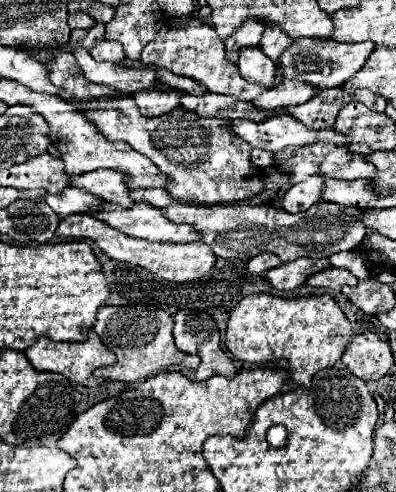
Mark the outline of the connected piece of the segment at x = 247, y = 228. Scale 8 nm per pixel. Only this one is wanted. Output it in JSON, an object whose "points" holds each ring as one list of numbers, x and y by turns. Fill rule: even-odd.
{"points":[[130,189,134,202,145,202,153,208,159,208,167,220,175,224,191,224,201,236,203,242,221,258,253,258,261,252,273,252,283,262,297,258,321,258,321,254,331,256,335,252,353,250,367,230,359,224,357,208,343,208,337,204,317,202,307,212,287,214,273,206,191,206,183,200,171,198,165,190],[145,192,145,200,138,200]]}

